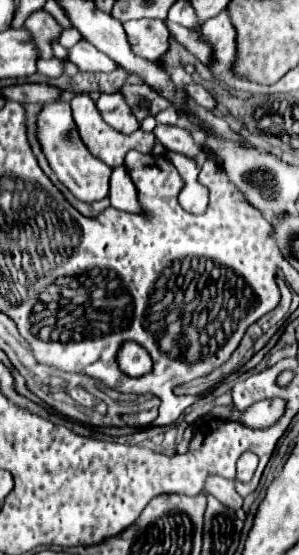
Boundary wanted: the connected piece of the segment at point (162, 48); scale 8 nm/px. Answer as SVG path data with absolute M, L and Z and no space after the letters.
M128 20L124 32L136 56L158 60L170 46L170 34L162 20Z

